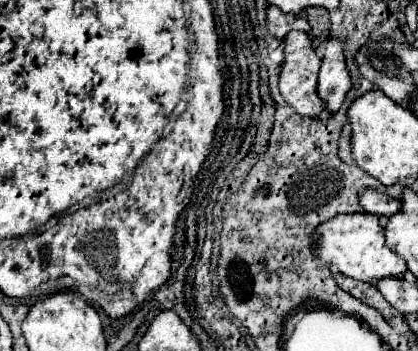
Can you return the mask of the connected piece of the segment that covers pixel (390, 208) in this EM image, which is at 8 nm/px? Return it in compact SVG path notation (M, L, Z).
M365 187L359 193L359 203L367 213L373 213L373 215L391 215L391 213L395 213L395 209L399 209L397 199L385 195L373 187Z

